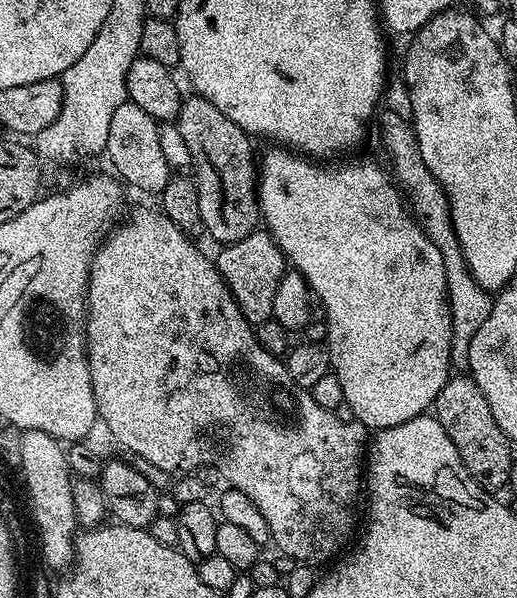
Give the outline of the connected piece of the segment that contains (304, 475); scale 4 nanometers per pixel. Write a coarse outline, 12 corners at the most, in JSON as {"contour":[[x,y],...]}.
{"contour":[[158,208],[99,242],[99,417],[211,465],[278,552],[355,533],[369,430],[257,339]]}

